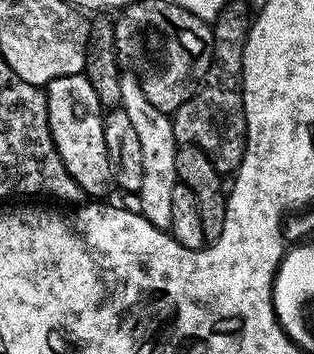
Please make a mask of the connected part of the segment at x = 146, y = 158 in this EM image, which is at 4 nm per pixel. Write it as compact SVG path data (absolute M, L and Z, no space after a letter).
M125 71L120 76L122 99L119 107L135 126L139 147L143 151L143 181L139 183L135 194L136 208L157 229L168 231L171 227L171 191L179 184L175 171L178 143L173 134L173 123L170 114L147 103L147 95L143 95L143 87L133 72Z

